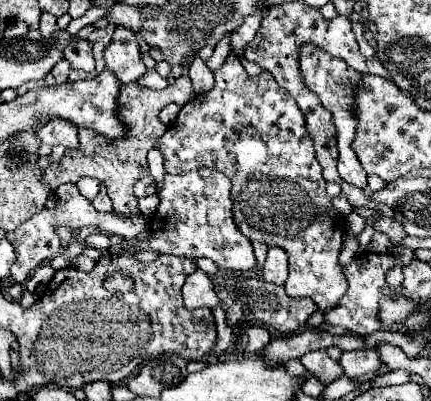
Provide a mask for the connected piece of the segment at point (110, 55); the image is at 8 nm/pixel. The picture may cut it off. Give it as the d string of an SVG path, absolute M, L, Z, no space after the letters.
M123 25L115 27L111 43L105 47L105 63L115 71L121 83L137 81L147 71L135 31Z

